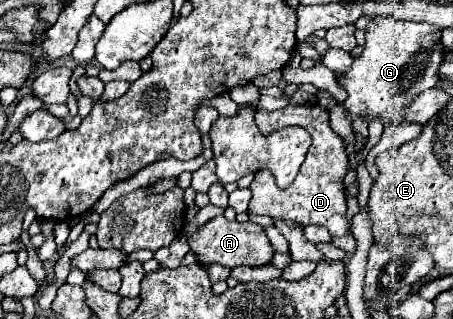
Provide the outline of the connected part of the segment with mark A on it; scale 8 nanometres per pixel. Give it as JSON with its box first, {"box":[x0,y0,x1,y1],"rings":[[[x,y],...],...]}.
{"box":[188,216,274,268],"rings":[[[218,216],[214,220],[210,220],[202,230],[198,230],[196,234],[192,234],[188,238],[190,250],[196,254],[198,262],[202,266],[208,266],[212,262],[218,262],[226,268],[236,268],[236,266],[266,266],[270,264],[272,256],[274,256],[274,248],[268,240],[268,236],[264,234],[264,228],[254,224],[254,222],[230,222],[224,216]]]}

